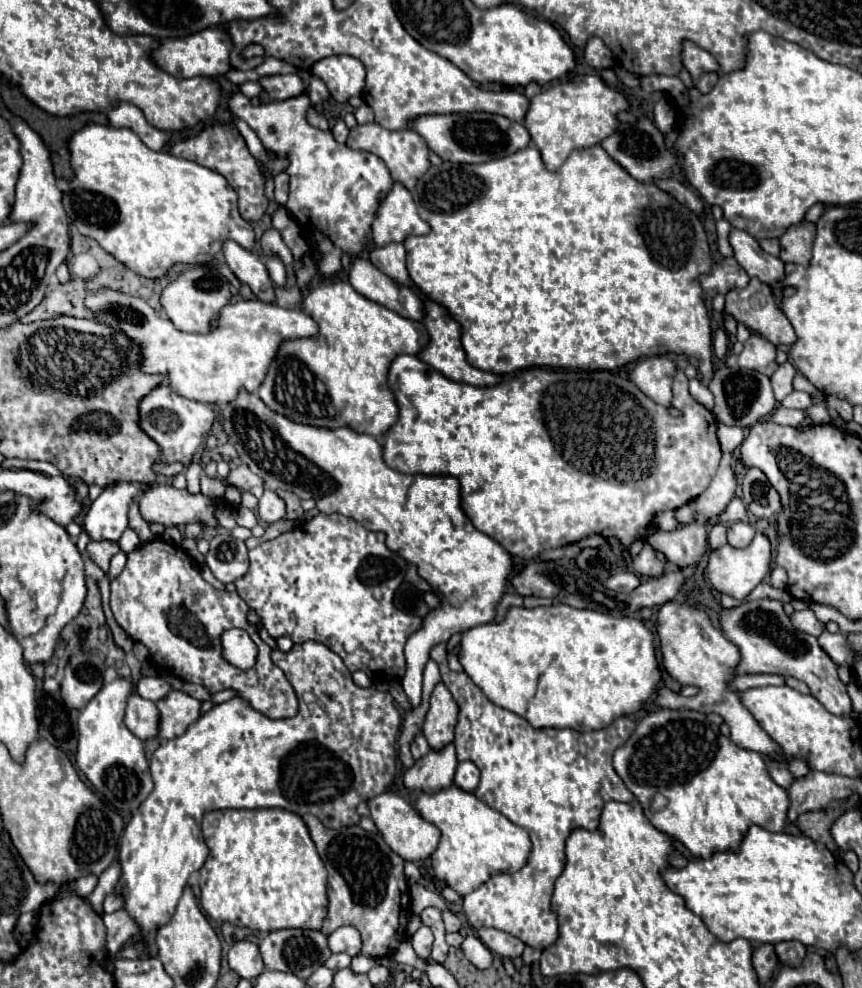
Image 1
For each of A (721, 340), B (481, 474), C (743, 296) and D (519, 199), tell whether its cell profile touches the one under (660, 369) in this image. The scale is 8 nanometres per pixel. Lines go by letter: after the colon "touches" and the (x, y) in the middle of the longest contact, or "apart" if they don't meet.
A: apart
B: touches (643, 392)
C: apart
D: touches (651, 356)

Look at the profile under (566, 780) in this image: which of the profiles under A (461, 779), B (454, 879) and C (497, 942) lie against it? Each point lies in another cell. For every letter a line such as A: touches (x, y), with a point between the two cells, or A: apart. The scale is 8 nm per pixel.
A: touches (477, 768)
B: touches (513, 824)
C: touches (504, 932)

